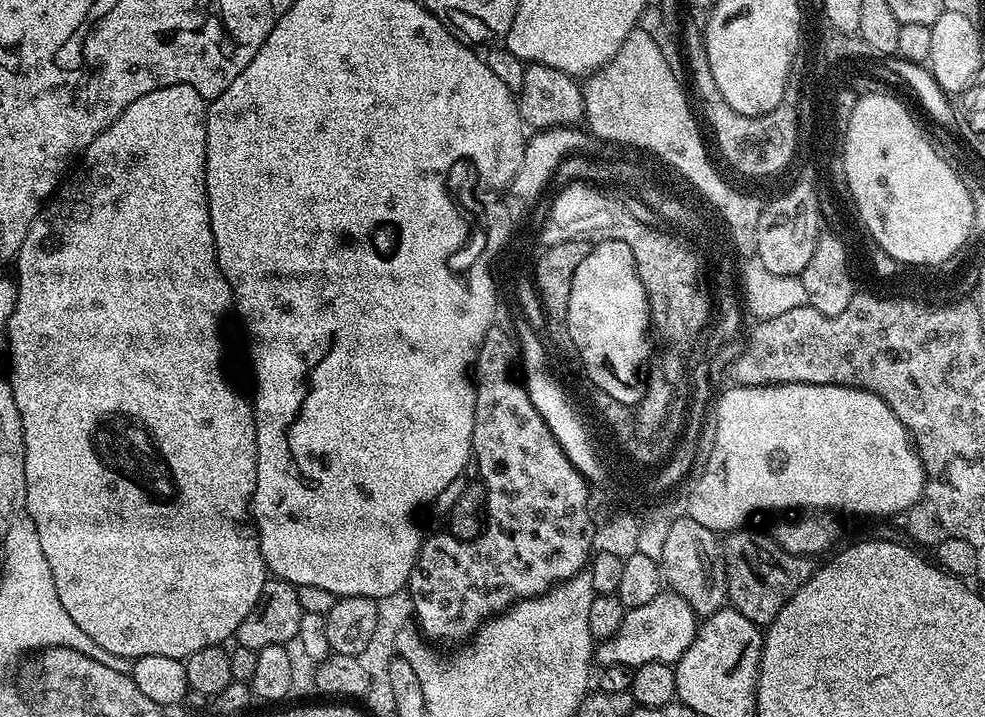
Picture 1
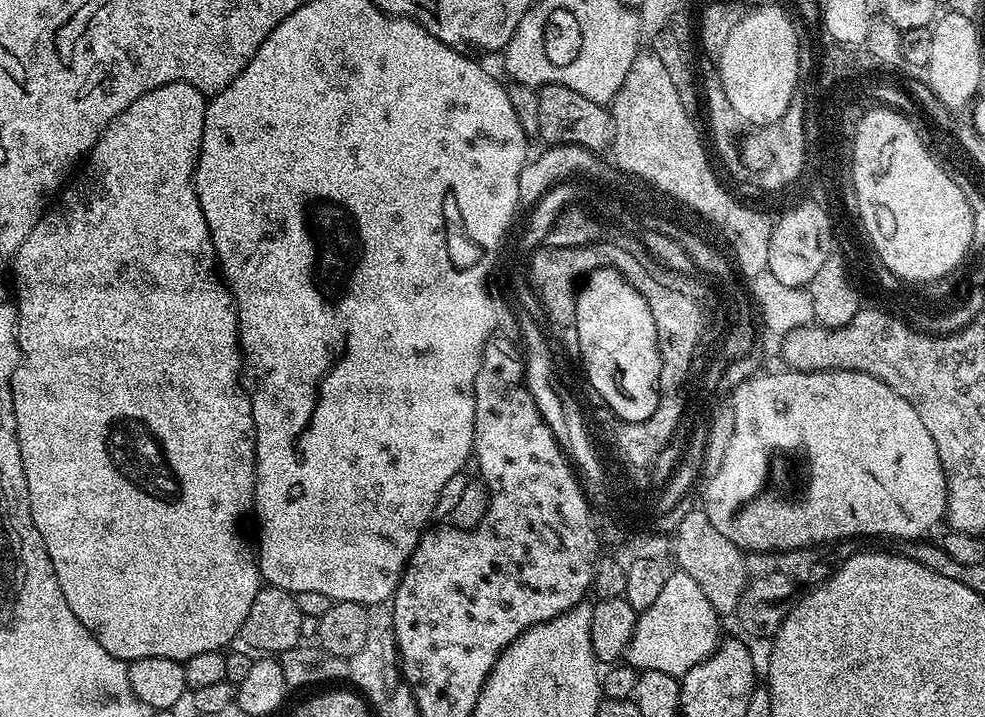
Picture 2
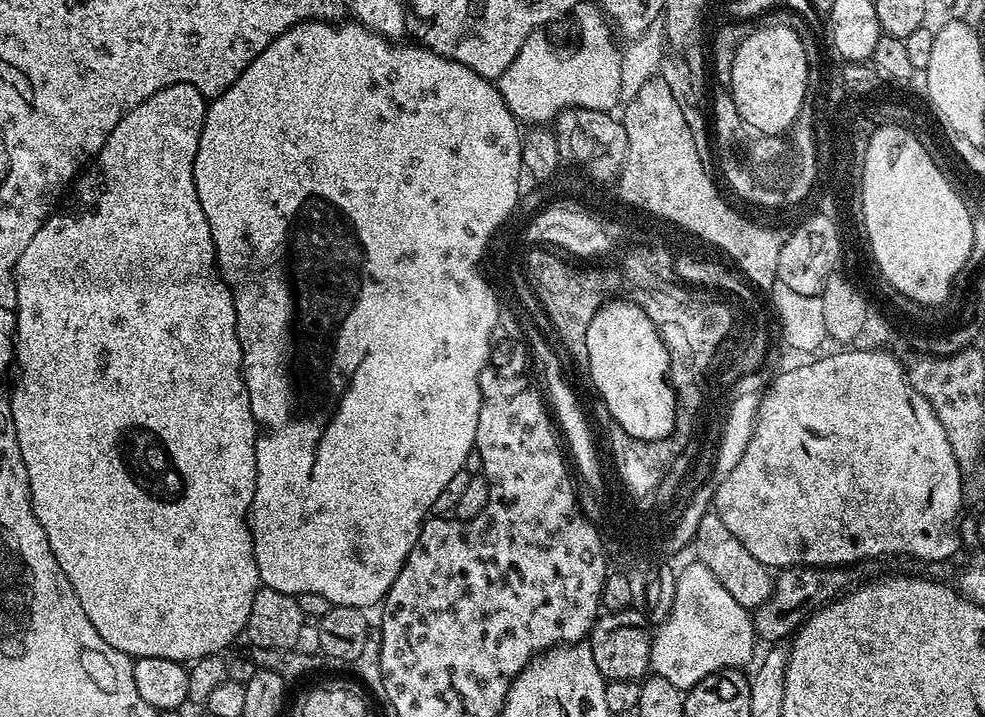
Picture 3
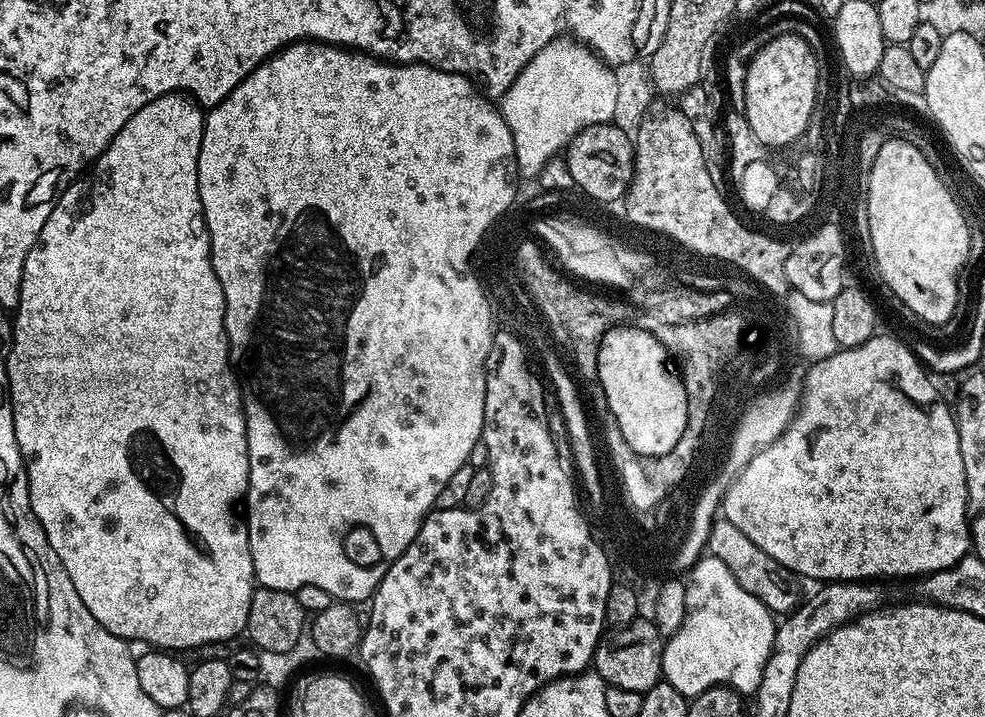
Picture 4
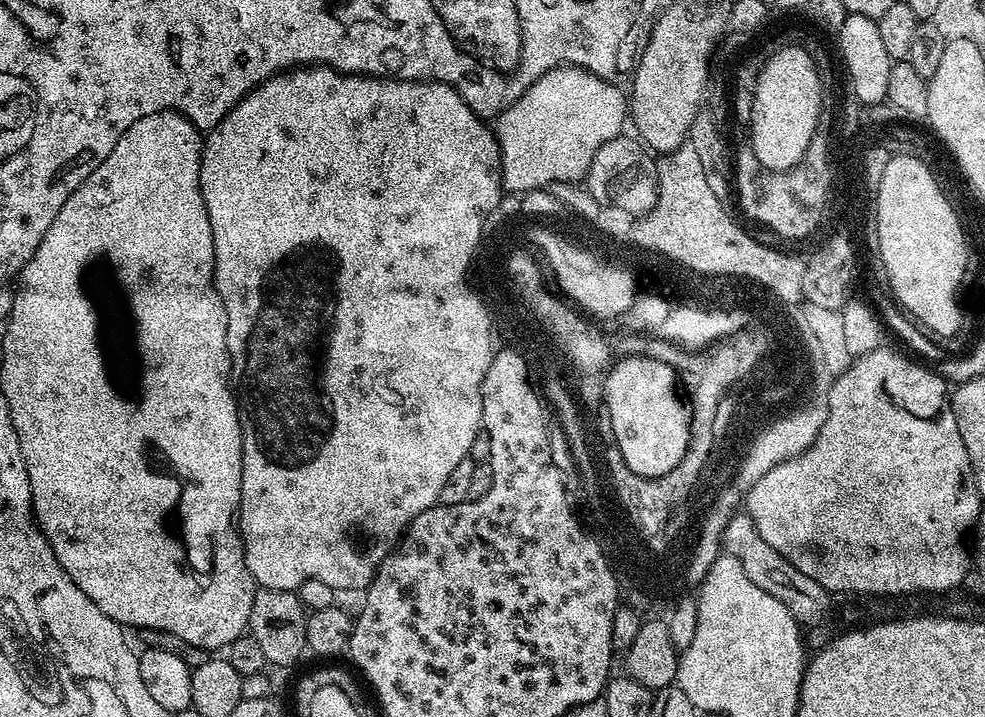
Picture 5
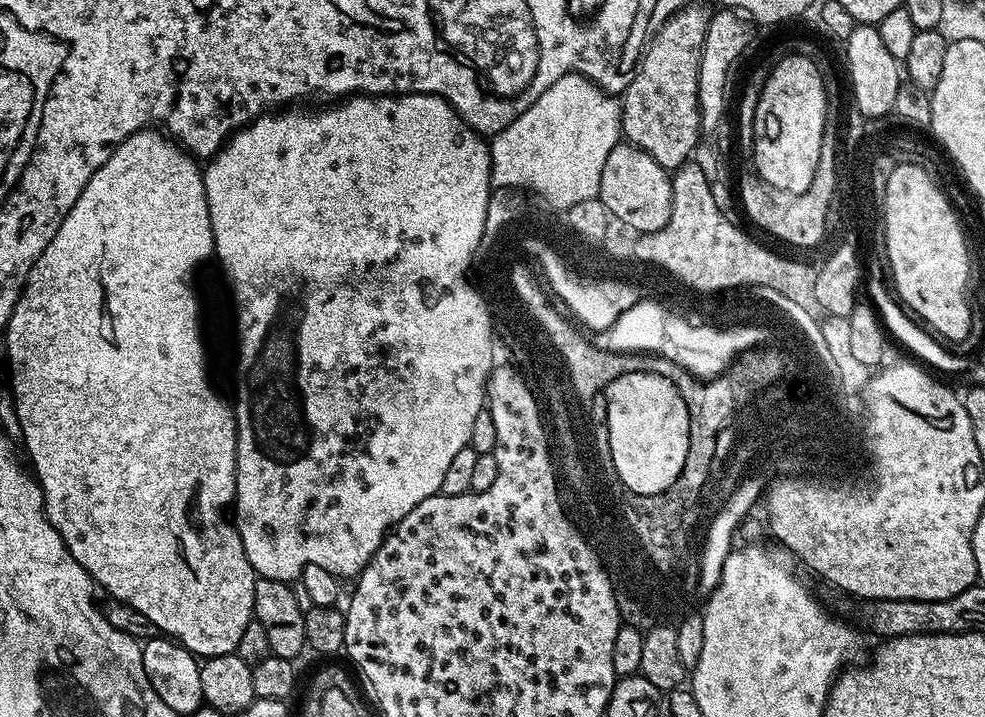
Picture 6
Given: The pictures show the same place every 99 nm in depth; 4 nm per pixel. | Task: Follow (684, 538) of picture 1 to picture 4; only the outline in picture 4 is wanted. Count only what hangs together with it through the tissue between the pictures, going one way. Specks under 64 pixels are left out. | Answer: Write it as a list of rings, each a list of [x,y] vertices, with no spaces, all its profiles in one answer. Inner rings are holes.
[[[723,518],[714,520],[706,552],[707,555],[719,558],[730,569],[730,574],[738,578],[738,586],[758,598],[773,614],[787,614],[800,607],[801,581],[789,568],[782,567],[778,562],[774,562],[774,558],[758,550],[758,546],[754,546],[754,542],[750,542],[750,538],[746,538],[746,534],[742,534],[742,530],[734,526],[734,522]]]

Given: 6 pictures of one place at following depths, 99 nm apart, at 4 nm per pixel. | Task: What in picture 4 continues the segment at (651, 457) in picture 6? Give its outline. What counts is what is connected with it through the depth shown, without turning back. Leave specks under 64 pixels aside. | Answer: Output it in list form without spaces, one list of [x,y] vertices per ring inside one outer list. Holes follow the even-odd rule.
[[[612,328],[600,343],[596,379],[608,403],[607,411],[611,419],[637,456],[654,457],[674,450],[688,425],[688,395],[662,342],[658,342],[649,332],[637,328]]]

